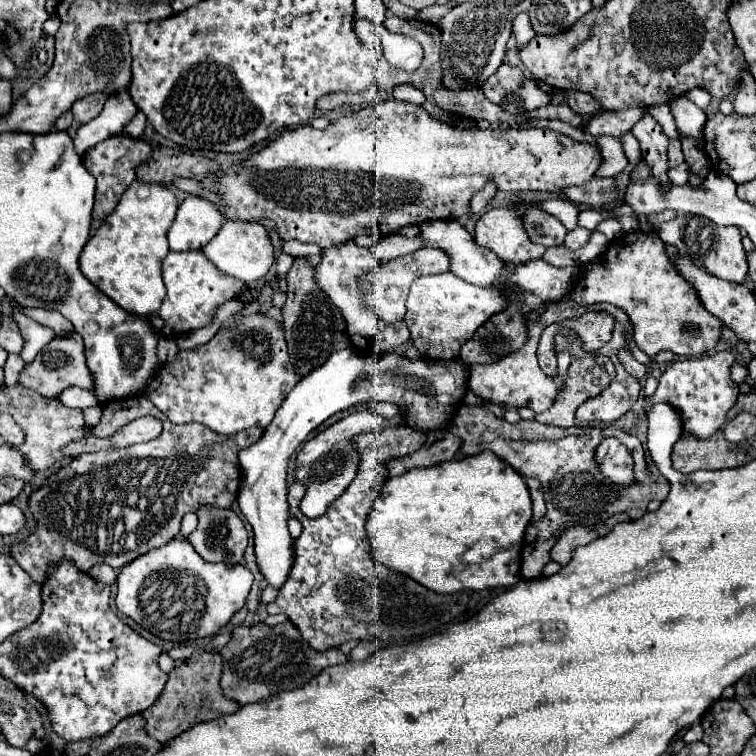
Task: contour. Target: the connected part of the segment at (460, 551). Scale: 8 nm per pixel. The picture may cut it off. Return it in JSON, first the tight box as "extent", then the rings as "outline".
{"extent":[367,452,531,594],"outline":[[[479,452],[429,468],[411,468],[401,476],[389,478],[369,512],[367,534],[377,564],[403,572],[439,594],[453,594],[459,590],[485,590],[517,584],[521,580],[521,542],[529,520],[531,498],[525,478],[495,454]]]}

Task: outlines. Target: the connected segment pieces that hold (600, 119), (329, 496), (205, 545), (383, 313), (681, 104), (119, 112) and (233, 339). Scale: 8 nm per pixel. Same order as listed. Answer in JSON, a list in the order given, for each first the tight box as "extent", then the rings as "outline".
[{"extent":[587,110,645,138],"outline":[[[605,110],[605,112],[599,112],[589,120],[587,132],[591,136],[617,136],[617,138],[621,138],[643,116],[643,112],[645,110],[621,110],[621,112]]]},{"extent":[293,408,403,518],"outline":[[[365,408],[363,412],[353,412],[349,416],[345,416],[343,420],[335,422],[333,426],[325,428],[323,432],[319,432],[315,438],[307,440],[303,444],[303,450],[297,454],[295,460],[295,470],[293,470],[293,480],[301,482],[305,486],[305,496],[301,498],[301,514],[307,518],[319,518],[325,514],[327,506],[339,498],[343,494],[343,490],[349,486],[349,482],[355,478],[357,472],[357,450],[349,444],[349,440],[355,434],[361,432],[377,432],[383,430],[387,426],[401,426],[403,420],[401,416],[395,416],[391,420],[385,420],[377,414],[373,414],[369,408]]]},{"extent":[189,508,247,564],"outline":[[[225,508],[199,510],[199,526],[189,536],[193,548],[207,562],[239,564],[247,548],[247,530],[241,518]]]},{"extent":[359,248,449,324],"outline":[[[419,248],[411,254],[405,256],[397,256],[393,260],[387,260],[383,264],[379,264],[377,270],[363,274],[363,278],[359,278],[359,284],[363,286],[365,292],[365,304],[371,306],[371,310],[387,324],[391,322],[399,322],[405,316],[405,302],[407,302],[407,294],[409,294],[409,286],[417,276],[423,274],[441,274],[449,270],[449,262],[447,256],[443,254],[443,250],[437,248]]]},{"extent":[671,96,707,138],"outline":[[[681,96],[675,102],[671,102],[671,114],[675,118],[675,124],[681,136],[693,136],[693,138],[703,136],[703,124],[707,116],[687,96]]]},{"extent":[73,92,137,156],"outline":[[[119,92],[119,94],[111,96],[107,100],[107,106],[99,114],[99,118],[91,120],[89,124],[83,124],[77,130],[77,134],[73,138],[75,152],[81,156],[81,154],[85,154],[85,150],[89,150],[97,142],[109,138],[111,134],[121,134],[123,126],[135,116],[135,112],[137,112],[137,106],[133,104],[129,92]]]},{"extent":[145,314,299,434],"outline":[[[253,314],[249,318],[243,318],[235,328],[221,330],[213,336],[211,342],[205,346],[199,346],[195,350],[179,352],[175,362],[171,366],[161,366],[155,382],[147,386],[145,396],[163,412],[173,424],[185,424],[185,422],[201,422],[203,426],[211,428],[217,434],[237,434],[245,428],[267,428],[285,400],[285,396],[291,392],[291,388],[299,382],[299,376],[291,368],[287,344],[283,338],[283,330],[279,330],[279,324]]]}]

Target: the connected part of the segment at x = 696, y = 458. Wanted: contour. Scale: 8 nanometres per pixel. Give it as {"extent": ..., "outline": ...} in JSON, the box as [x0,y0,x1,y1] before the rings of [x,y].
{"extent":[671,432,751,474],"outline":[[[721,432],[709,438],[683,434],[671,452],[673,468],[689,474],[695,470],[723,470],[737,468],[751,462],[751,438],[745,444],[731,444]]]}

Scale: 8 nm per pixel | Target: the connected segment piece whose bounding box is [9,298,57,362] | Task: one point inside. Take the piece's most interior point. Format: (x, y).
(36, 336)

